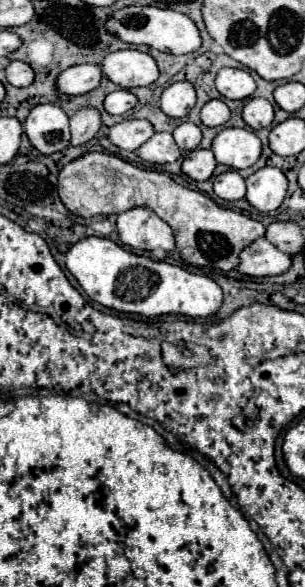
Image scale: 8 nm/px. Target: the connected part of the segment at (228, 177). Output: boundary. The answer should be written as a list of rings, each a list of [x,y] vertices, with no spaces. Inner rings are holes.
[[[229,170],[229,172],[223,172],[215,178],[213,182],[213,192],[223,198],[223,200],[241,200],[245,198],[245,180],[241,178],[239,172],[235,170]]]

